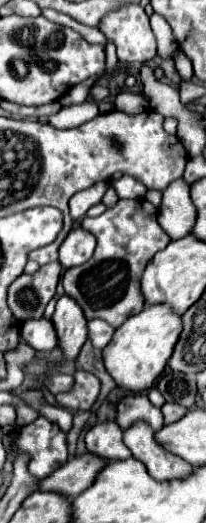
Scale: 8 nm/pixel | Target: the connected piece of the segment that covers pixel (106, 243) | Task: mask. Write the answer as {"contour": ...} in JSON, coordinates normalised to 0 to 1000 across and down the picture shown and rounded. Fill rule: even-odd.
{"contour":[[[573,382],[476,417],[408,417],[398,436],[476,459],[456,489],[369,512],[330,512],[301,528],[311,554],[379,577],[427,612],[495,608],[534,623],[592,623],[631,604],[699,589],[680,558],[680,528],[738,489],[816,470],[816,447],[757,424],[767,398],[718,382]]]}

